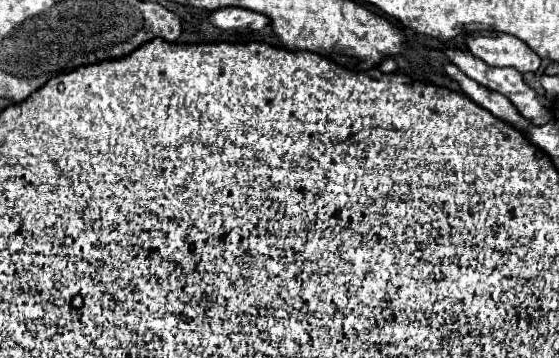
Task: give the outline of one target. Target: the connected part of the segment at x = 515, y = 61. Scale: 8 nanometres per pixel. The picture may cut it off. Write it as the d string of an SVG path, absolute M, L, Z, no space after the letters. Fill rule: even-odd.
M483 31L467 35L465 43L477 59L493 67L513 67L521 73L527 73L527 71L537 71L541 63L539 55L513 35Z

